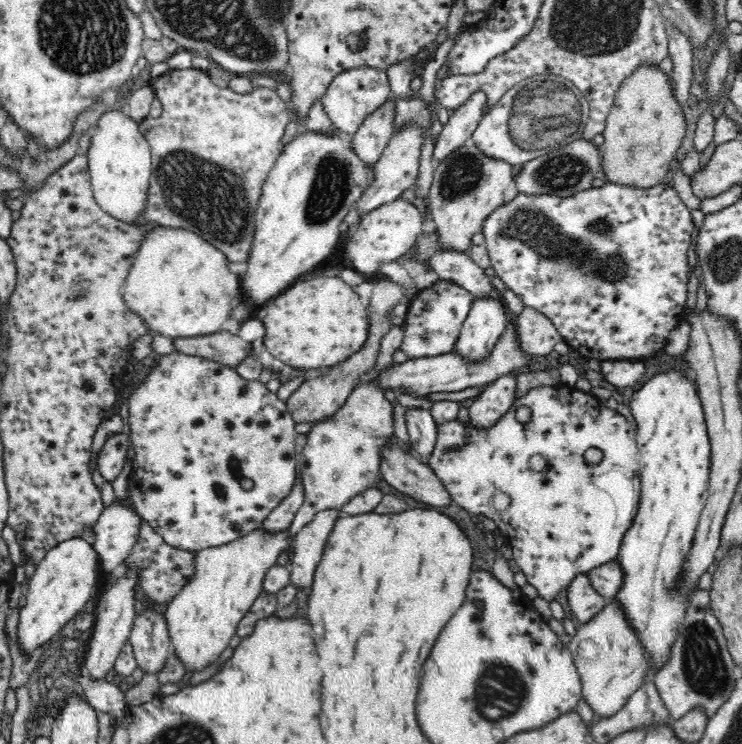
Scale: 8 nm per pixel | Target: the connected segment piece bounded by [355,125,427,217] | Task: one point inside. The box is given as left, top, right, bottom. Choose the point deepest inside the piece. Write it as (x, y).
(396, 171)

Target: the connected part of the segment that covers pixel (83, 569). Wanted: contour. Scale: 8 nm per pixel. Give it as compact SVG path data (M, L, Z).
M80 537L58 544L36 565L34 574L24 584L26 604L19 609L16 640L22 655L31 656L36 648L51 642L54 634L81 612L92 590L97 590L96 582L103 574L100 570L100 559L91 540Z

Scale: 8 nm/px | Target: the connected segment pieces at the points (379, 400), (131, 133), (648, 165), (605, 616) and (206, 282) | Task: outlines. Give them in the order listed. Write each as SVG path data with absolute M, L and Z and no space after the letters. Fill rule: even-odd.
M401 325L394 326L383 337L376 364L369 372L372 380L356 386L342 407L329 419L316 423L307 433L306 444L298 456L304 500L290 524L292 540L306 524L314 520L316 512L328 508L341 510L353 496L364 492L370 486L376 486L380 478L383 478L380 473L380 450L390 445L390 436L394 432L393 404L384 397L384 391L379 388L377 379L378 374L393 363L393 353L400 347L403 336L404 325Z
M127 109L108 110L102 114L91 132L91 145L86 155L91 188L100 208L115 219L133 224L146 208L152 155L146 137L140 133L139 124L128 116Z
M641 65L620 86L605 125L604 144L599 147L605 178L635 188L660 185L670 172L670 162L685 132L685 115L674 97L671 76L660 71L658 65Z
M610 599L598 614L595 614L588 622L580 624L567 647L573 652L573 660L582 679L583 699L597 716L603 718L614 716L626 704L630 695L636 692L652 674L647 652L643 649L635 630L627 621L623 608L616 600Z
M156 226L133 257L122 288L124 303L144 319L152 334L186 339L220 332L237 304L234 300L241 298L240 276L228 269L228 263L223 252L200 236Z

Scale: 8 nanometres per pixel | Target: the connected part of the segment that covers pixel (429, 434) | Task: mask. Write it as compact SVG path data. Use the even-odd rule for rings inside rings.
M418 407L407 408L405 420L411 446L422 458L428 460L436 444L438 428L431 412Z

